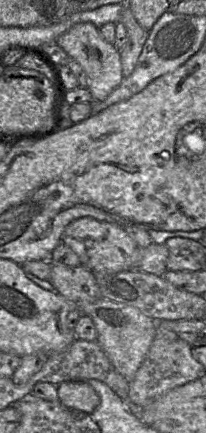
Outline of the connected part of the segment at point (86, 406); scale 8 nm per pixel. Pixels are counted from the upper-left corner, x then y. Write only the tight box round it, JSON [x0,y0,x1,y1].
[57,381,99,414]

